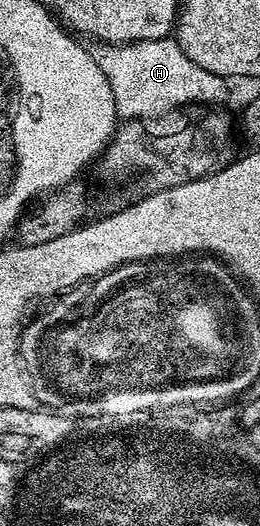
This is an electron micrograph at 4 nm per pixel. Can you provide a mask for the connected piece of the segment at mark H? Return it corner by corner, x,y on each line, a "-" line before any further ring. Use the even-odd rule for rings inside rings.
172,37
156,38
146,42
124,44
97,44
91,53
95,64
107,76
111,84
111,96
117,105
117,113
125,120
157,118
168,110
189,106
192,102
217,104
227,86
226,79
199,68
177,47

